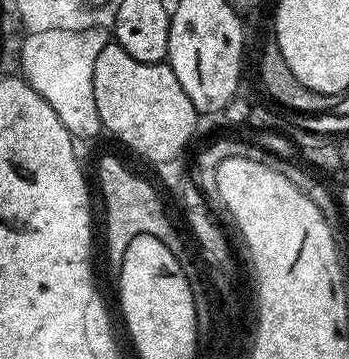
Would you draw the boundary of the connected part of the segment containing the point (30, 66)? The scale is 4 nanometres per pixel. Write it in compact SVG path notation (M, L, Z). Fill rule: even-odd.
M96 27L81 31L41 31L27 33L23 37L23 49L20 55L22 76L28 85L32 85L38 91L41 99L45 99L45 103L49 103L53 111L57 111L57 119L61 119L63 126L75 139L95 137L98 133L104 132L101 115L97 115L97 103L93 99L93 63L97 63L97 55L101 55L101 51L109 43L108 34L106 37L103 33L106 32Z

